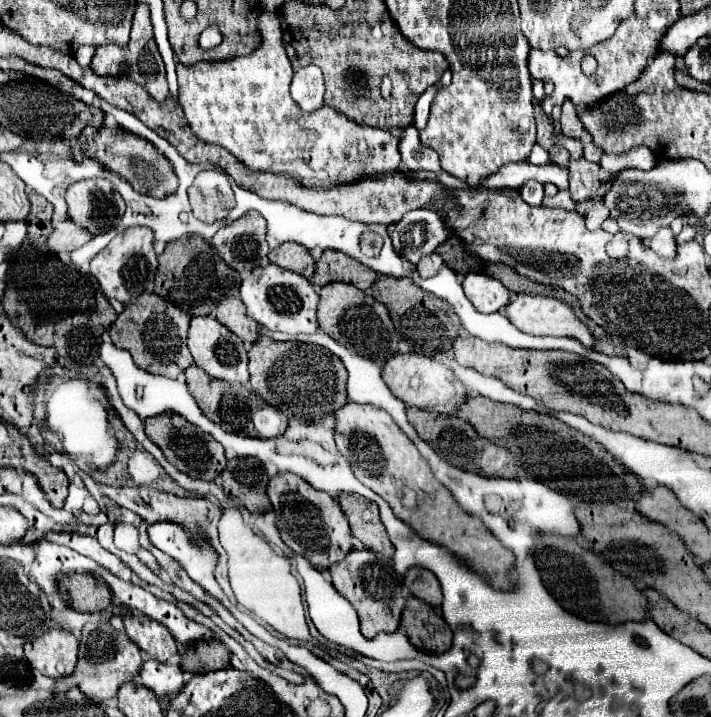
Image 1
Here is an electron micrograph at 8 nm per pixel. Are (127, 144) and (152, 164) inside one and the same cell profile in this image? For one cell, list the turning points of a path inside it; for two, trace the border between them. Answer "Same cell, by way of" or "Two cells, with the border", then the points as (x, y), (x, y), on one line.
Same cell, by way of (152, 161)

